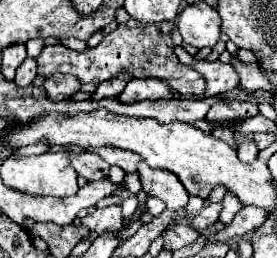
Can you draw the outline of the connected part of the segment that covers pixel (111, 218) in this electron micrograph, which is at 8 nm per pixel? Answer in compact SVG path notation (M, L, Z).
M104 206L82 218L82 224L96 234L104 230L118 230L122 226L122 208L120 206Z

